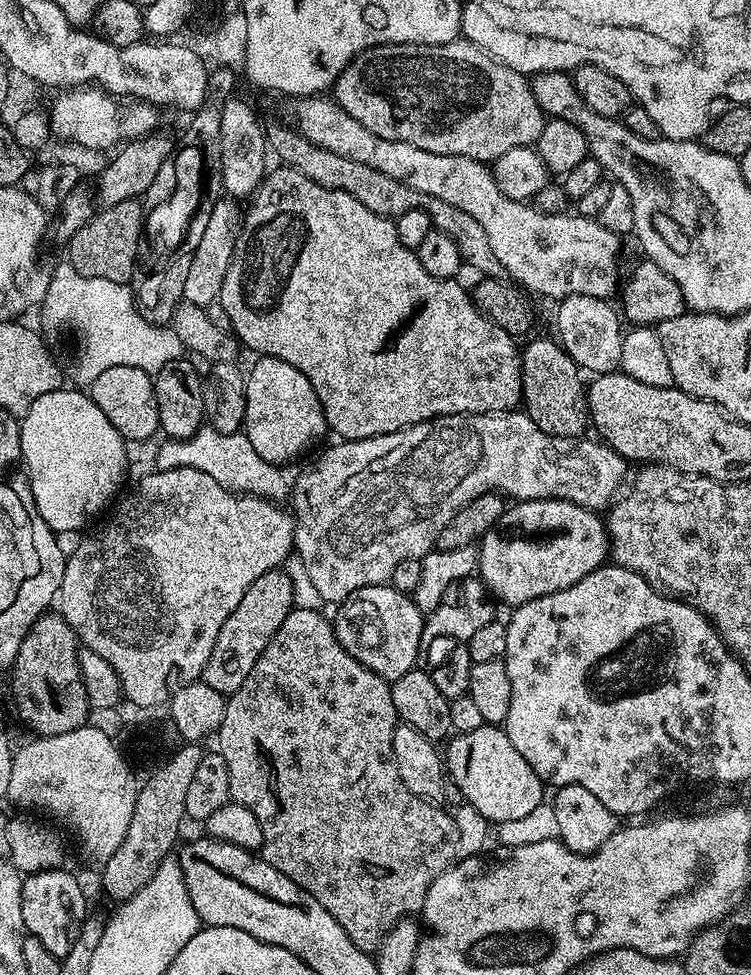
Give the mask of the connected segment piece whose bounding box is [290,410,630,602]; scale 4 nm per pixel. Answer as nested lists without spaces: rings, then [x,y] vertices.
[[[513,410],[487,416],[439,416],[437,420],[427,420],[421,424],[413,424],[390,434],[382,434],[365,440],[336,442],[336,445],[313,468],[306,469],[297,478],[296,484],[294,480],[291,485],[290,501],[292,500],[292,505],[290,505],[290,508],[294,513],[296,526],[295,555],[299,556],[302,562],[306,562],[306,571],[310,574],[311,581],[314,582],[318,594],[322,594],[325,602],[332,602],[332,600],[333,602],[339,602],[346,599],[350,594],[354,594],[354,590],[362,590],[375,584],[387,585],[394,571],[394,566],[398,565],[398,562],[403,562],[406,559],[421,559],[427,552],[433,551],[436,548],[438,534],[442,534],[442,530],[446,530],[446,526],[458,514],[458,510],[462,510],[462,506],[466,506],[471,500],[478,498],[484,492],[499,492],[501,496],[512,502],[522,500],[569,500],[583,508],[607,509],[617,499],[616,487],[623,482],[630,464],[607,444],[597,442],[595,439],[593,439],[594,441],[588,439],[584,438],[579,441],[579,444],[581,443],[580,452],[576,448],[572,448],[567,452],[564,449],[567,447],[561,446],[553,437],[547,436],[542,430],[538,430],[538,426],[534,426],[534,422],[529,418],[527,412]]]

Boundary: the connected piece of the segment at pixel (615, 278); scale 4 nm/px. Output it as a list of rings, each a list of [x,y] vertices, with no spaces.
[[[327,95],[305,96],[299,104],[298,131],[314,142],[314,146],[342,154],[342,158],[350,158],[350,162],[362,162],[362,166],[382,170],[382,174],[398,178],[398,182],[422,194],[442,198],[442,202],[466,210],[488,235],[490,250],[494,250],[494,258],[498,258],[501,269],[509,272],[513,276],[509,277],[521,289],[540,296],[553,296],[556,302],[568,295],[592,295],[602,300],[612,298],[615,292],[617,295],[622,280],[621,237],[602,227],[599,219],[579,214],[546,214],[531,203],[506,198],[493,169],[485,161],[430,154],[430,150],[418,150],[418,146],[406,142],[378,138],[370,134],[362,122],[354,122],[354,118]]]

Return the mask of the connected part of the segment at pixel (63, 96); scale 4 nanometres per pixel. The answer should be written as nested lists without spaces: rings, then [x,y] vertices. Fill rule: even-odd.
[[[99,86],[69,88],[61,91],[57,96],[60,97],[53,102],[52,112],[50,111],[53,133],[64,140],[73,140],[84,148],[113,147],[112,149],[115,149],[123,140],[135,140],[157,131],[156,123],[159,122],[160,116],[153,105],[143,102],[133,103],[133,108],[128,112],[128,120],[124,120],[123,110],[116,105],[119,104],[117,97],[105,92]]]

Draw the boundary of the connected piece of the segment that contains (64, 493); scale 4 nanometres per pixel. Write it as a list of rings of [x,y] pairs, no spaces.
[[[63,386],[43,394],[30,406],[20,420],[20,449],[24,455],[28,480],[32,483],[32,492],[36,495],[36,509],[38,514],[42,514],[46,526],[50,526],[57,534],[76,532],[91,516],[98,515],[104,504],[113,503],[117,495],[116,487],[126,480],[125,445],[125,439],[92,401],[87,391],[75,392],[69,386]]]

